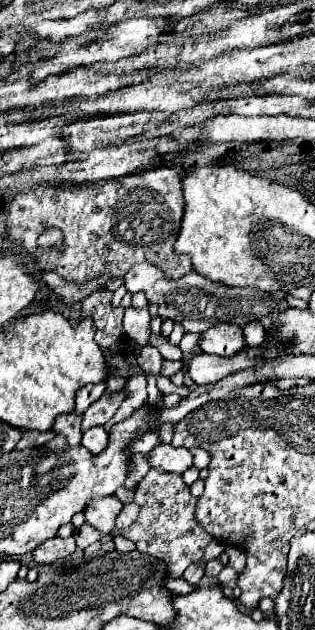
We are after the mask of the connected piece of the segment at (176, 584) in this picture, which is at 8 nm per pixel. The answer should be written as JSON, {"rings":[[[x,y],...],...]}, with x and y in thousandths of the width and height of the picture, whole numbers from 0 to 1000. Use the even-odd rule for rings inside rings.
{"rings":[[[581,916],[524,919],[524,932],[537,933],[559,944],[594,944],[619,937],[616,930],[600,927]]]}

